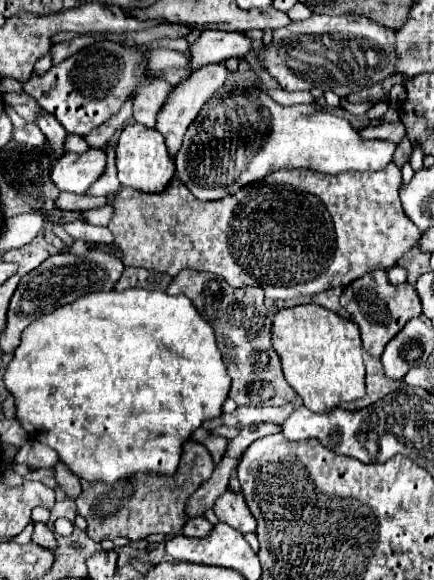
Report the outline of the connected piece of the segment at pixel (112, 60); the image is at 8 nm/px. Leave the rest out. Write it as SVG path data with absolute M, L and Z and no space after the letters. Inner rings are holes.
M94 40L90 46L72 54L58 66L52 66L44 76L32 76L24 84L24 92L30 94L44 110L54 114L68 134L84 138L90 130L98 128L120 110L144 80L146 70L148 62L138 46Z

